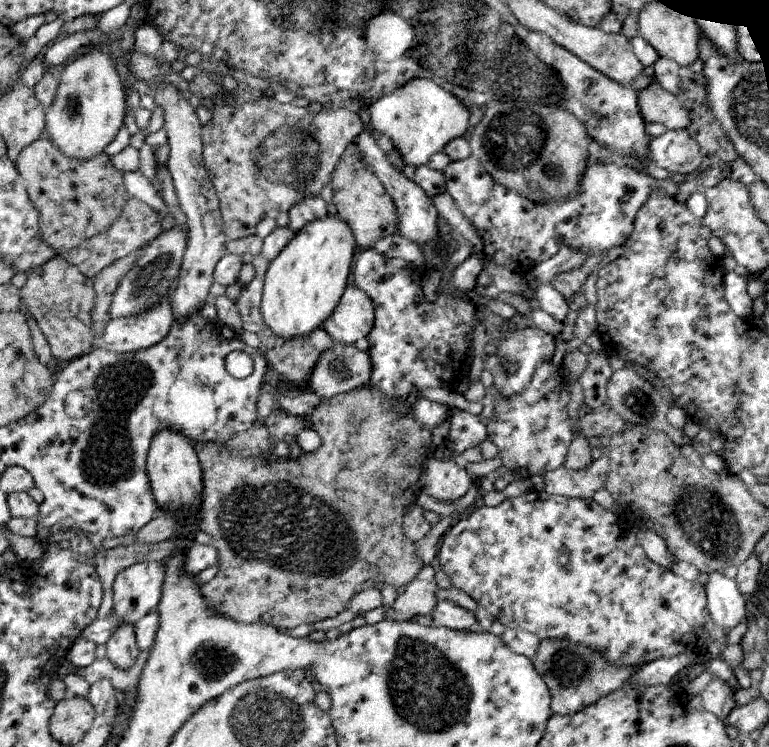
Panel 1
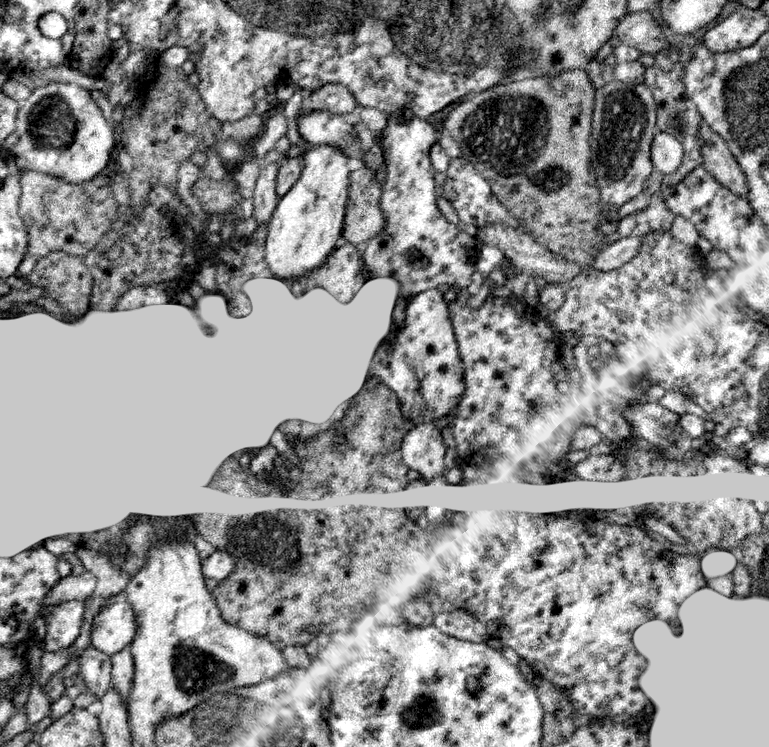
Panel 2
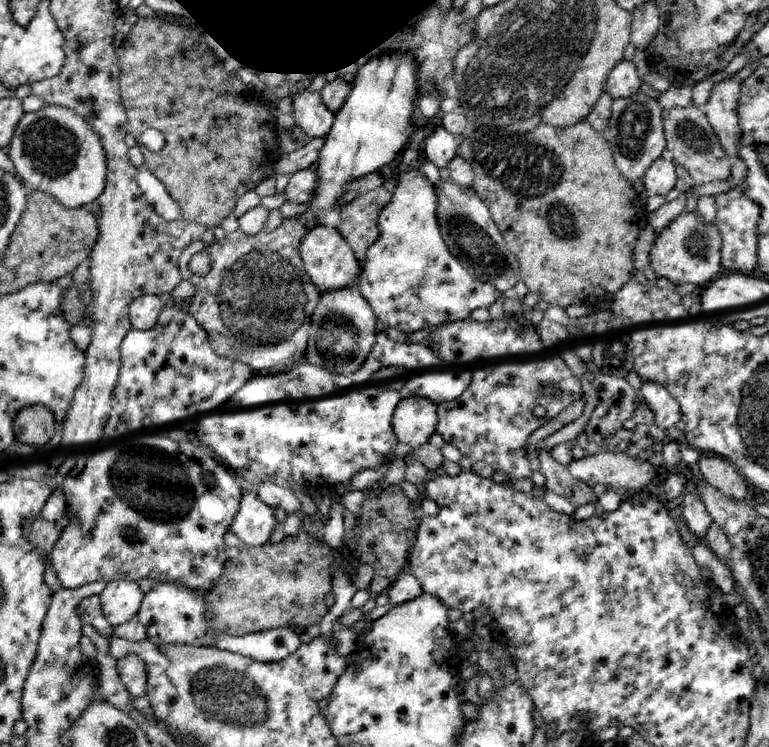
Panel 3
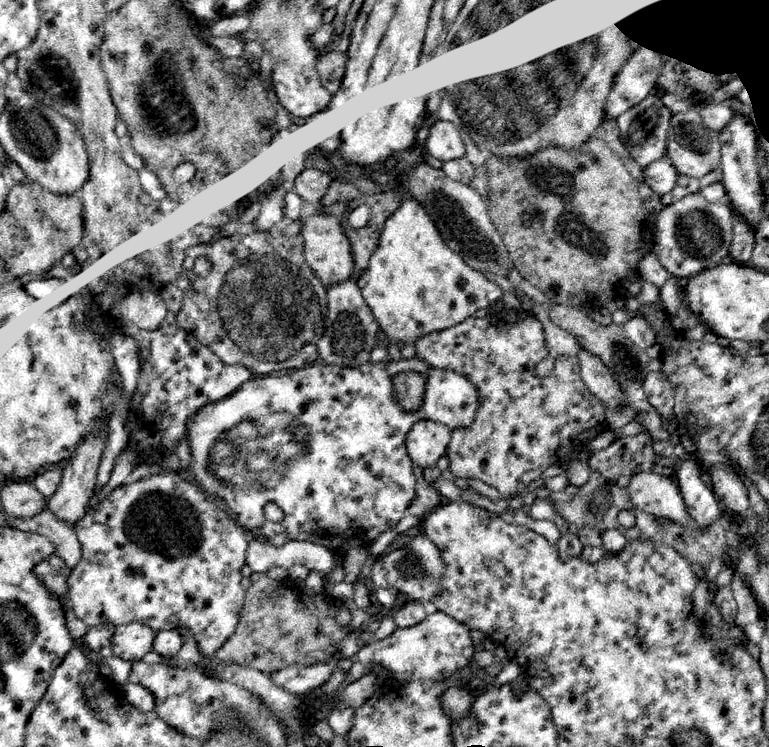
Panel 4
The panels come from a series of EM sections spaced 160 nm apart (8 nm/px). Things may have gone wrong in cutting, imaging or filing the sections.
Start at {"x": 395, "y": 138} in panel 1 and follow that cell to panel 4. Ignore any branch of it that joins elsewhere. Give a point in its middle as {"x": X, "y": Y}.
{"x": 419, "y": 286}

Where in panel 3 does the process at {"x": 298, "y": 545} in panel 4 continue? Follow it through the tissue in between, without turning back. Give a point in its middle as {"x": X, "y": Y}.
{"x": 254, "y": 523}

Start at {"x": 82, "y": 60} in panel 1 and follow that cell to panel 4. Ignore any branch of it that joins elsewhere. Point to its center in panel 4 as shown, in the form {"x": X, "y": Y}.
{"x": 48, "y": 147}

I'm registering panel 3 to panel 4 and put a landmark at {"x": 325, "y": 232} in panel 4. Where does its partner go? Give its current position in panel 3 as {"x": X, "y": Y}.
{"x": 318, "y": 224}

